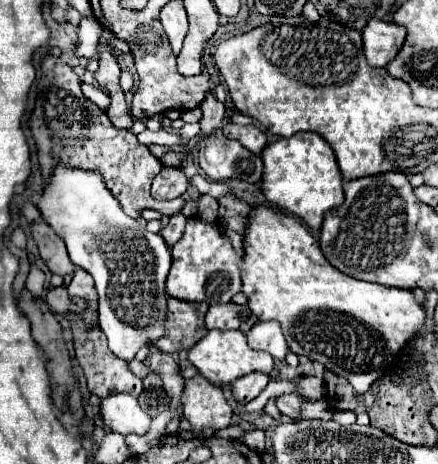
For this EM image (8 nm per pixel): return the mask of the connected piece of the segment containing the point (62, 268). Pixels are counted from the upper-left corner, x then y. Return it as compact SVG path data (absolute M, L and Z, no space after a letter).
M33 223L31 225L31 235L39 247L39 255L45 261L45 265L49 267L49 271L53 275L61 275L63 279L67 279L69 275L75 273L75 265L71 263L65 243L61 241L61 237L57 233L53 233L53 229L45 223Z

